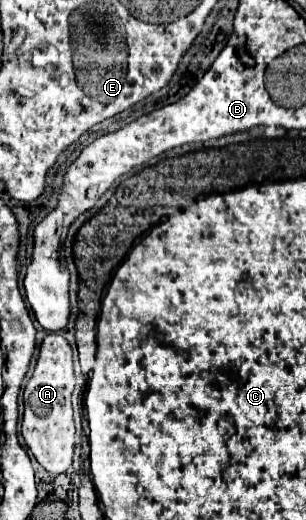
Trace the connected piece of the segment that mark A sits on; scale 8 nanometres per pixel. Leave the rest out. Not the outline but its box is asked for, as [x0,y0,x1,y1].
[21,333,75,475]

